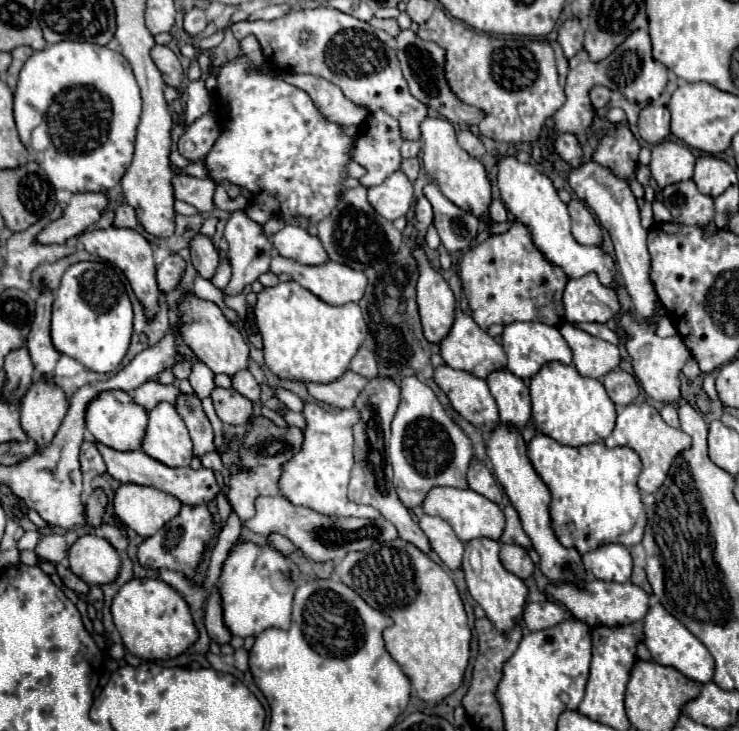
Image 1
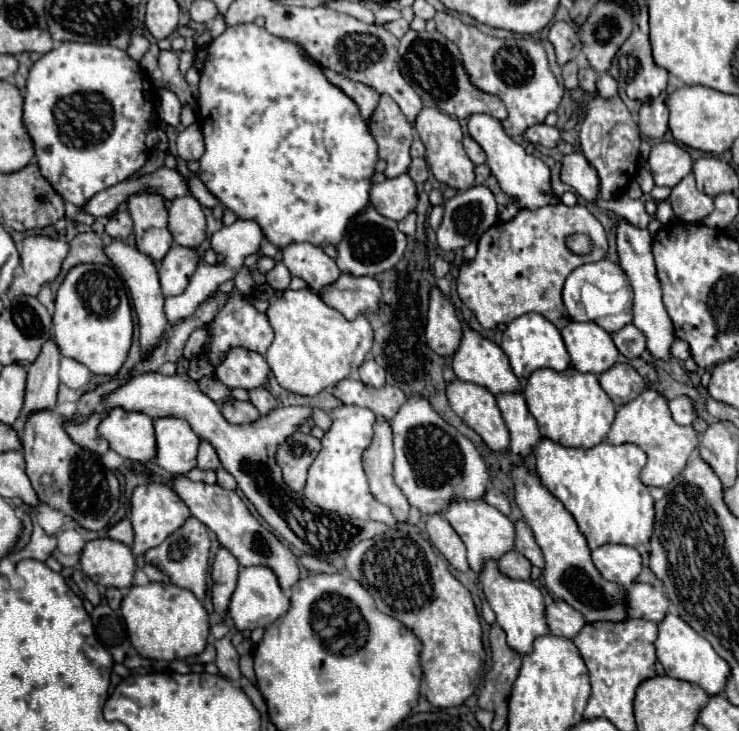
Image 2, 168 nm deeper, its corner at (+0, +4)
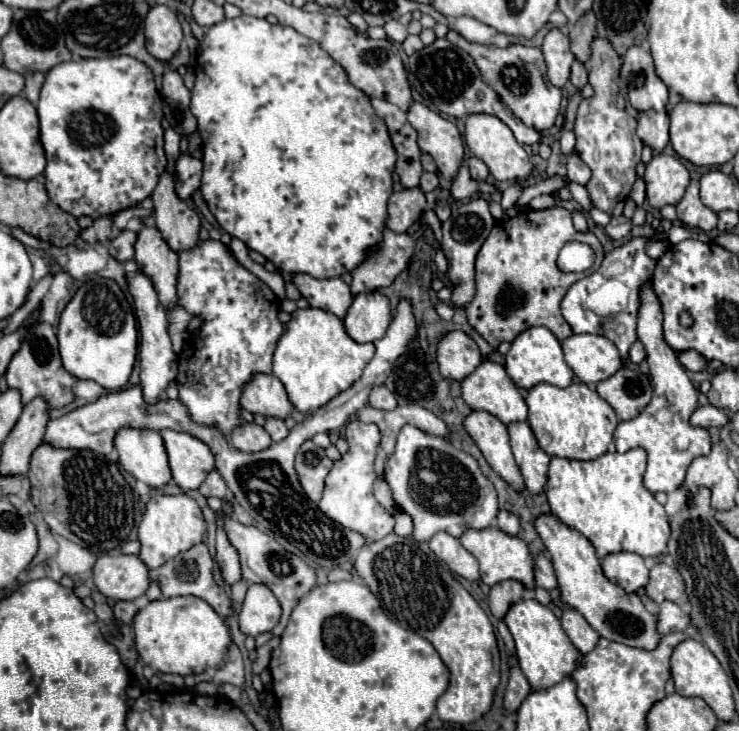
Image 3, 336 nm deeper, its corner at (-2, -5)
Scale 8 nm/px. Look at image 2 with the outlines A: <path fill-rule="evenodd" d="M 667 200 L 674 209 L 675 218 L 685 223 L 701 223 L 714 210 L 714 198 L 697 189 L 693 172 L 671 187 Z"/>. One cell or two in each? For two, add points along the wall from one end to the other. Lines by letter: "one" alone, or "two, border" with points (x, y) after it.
A: one

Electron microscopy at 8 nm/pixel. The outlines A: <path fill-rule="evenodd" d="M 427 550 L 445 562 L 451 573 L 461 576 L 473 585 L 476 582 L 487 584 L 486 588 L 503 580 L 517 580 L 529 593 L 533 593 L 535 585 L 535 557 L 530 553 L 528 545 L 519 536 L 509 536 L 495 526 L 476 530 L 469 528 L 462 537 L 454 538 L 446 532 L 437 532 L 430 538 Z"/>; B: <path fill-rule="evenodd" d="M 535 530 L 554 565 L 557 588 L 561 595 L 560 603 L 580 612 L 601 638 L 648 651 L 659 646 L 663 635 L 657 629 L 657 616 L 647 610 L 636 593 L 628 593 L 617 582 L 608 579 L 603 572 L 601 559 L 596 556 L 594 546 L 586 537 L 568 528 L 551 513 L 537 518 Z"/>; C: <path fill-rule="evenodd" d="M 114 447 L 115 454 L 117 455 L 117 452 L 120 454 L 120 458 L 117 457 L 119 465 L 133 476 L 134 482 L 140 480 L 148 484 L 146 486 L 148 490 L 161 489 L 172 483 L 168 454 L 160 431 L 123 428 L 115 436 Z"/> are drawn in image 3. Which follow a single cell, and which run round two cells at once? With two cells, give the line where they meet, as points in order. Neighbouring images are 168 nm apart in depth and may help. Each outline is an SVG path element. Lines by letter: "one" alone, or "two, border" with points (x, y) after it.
A: two, border (459, 539), (461, 545), (477, 561), (480, 581)
B: one
C: one

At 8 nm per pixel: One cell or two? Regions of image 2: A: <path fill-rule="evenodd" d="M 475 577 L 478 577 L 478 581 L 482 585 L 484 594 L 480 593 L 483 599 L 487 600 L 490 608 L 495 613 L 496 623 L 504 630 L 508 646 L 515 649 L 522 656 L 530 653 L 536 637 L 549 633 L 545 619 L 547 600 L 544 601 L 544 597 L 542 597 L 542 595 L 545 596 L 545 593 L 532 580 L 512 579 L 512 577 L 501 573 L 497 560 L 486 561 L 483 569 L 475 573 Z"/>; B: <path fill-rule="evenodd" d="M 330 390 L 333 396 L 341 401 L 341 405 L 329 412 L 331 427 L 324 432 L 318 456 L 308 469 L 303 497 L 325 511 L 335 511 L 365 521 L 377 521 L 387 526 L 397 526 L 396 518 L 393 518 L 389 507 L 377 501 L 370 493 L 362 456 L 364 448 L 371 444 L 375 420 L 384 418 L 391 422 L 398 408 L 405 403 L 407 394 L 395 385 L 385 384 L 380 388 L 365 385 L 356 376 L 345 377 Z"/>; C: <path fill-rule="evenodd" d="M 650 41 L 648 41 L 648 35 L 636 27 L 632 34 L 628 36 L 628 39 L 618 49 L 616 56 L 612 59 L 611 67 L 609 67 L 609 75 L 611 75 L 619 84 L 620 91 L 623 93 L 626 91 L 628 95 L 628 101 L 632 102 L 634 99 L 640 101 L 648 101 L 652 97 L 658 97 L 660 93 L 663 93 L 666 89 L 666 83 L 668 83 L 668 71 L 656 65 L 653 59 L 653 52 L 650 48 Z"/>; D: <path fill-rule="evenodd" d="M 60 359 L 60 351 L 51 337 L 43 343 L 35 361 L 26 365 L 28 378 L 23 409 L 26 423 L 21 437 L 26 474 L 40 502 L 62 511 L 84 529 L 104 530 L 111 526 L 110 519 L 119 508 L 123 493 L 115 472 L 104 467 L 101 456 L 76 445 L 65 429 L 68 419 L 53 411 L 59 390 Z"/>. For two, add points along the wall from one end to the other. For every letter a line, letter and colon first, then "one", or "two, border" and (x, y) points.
A: one
B: two, border (341, 404), (364, 406), (377, 417)
C: one
D: two, border (52, 410), (50, 408), (43, 408), (39, 411), (30, 412), (25, 416)

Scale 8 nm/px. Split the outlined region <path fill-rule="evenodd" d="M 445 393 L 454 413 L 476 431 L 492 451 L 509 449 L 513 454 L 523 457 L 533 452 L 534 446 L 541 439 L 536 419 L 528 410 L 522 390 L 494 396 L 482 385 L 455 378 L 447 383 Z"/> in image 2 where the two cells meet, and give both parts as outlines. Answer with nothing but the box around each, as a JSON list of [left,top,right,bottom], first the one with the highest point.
[[445,378,509,452],[495,390,541,456]]

